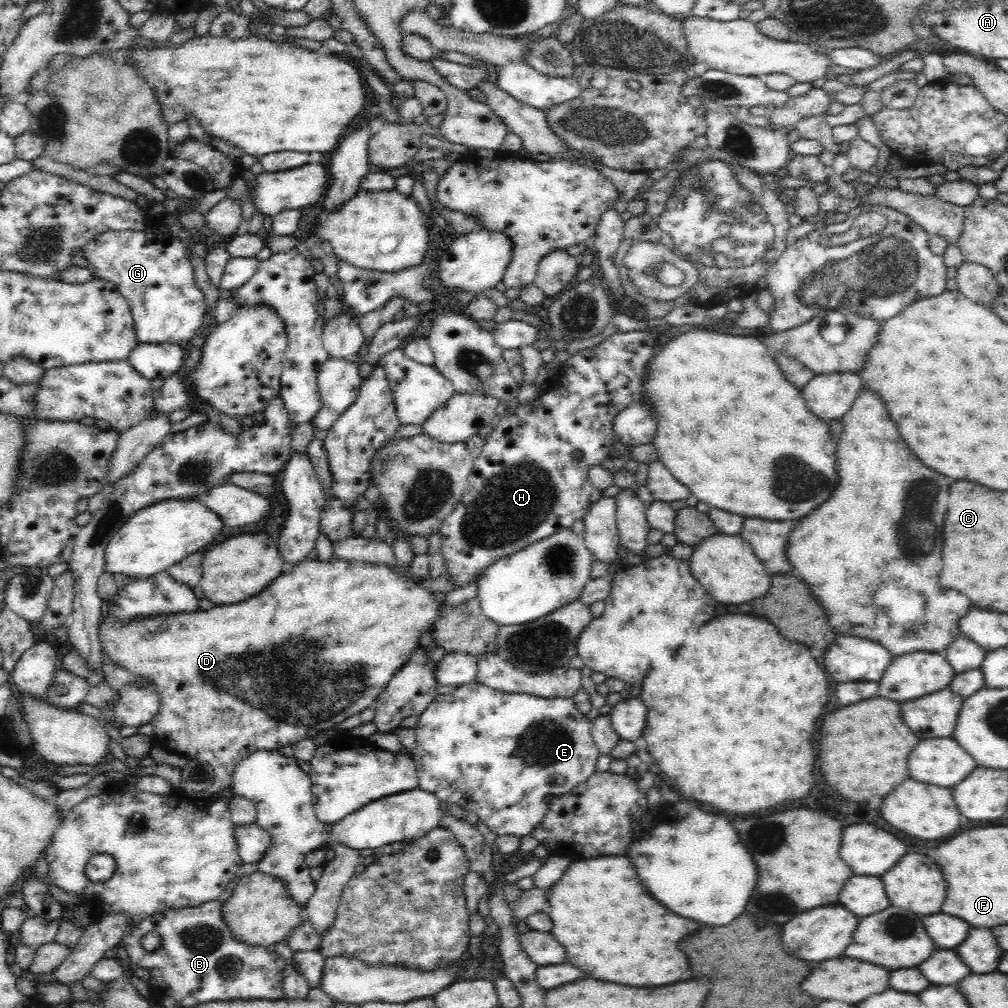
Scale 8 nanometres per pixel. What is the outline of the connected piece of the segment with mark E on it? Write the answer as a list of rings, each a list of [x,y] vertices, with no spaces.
[[[472,681],[470,684],[457,687],[451,694],[438,695],[436,700],[431,702],[428,708],[421,714],[419,722],[415,727],[416,747],[410,752],[417,768],[418,788],[434,794],[442,802],[457,804],[460,808],[468,810],[468,812],[474,812],[478,816],[479,822],[485,824],[492,832],[499,836],[512,834],[522,837],[526,836],[526,834],[530,835],[530,832],[542,822],[548,808],[549,798],[552,798],[554,795],[564,795],[571,792],[572,788],[576,788],[576,786],[582,784],[584,780],[588,780],[588,777],[595,773],[594,767],[601,754],[598,752],[593,737],[590,735],[591,722],[585,718],[585,714],[580,711],[580,708],[576,708],[572,699],[545,699],[544,697],[532,696],[526,693],[502,692]]]

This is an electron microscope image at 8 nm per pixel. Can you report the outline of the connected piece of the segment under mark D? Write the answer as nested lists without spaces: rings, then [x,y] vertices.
[[[427,553],[415,555],[408,568],[400,567],[397,571],[388,569],[386,565],[348,562],[336,558],[331,561],[319,561],[316,557],[308,558],[295,567],[285,570],[270,586],[264,588],[264,592],[240,604],[224,604],[224,606],[214,606],[212,610],[180,612],[172,616],[136,618],[136,620],[130,620],[128,624],[120,624],[118,617],[108,611],[105,616],[100,616],[98,640],[105,657],[112,659],[116,665],[120,665],[130,674],[140,677],[156,691],[156,695],[160,695],[160,708],[149,722],[153,726],[156,745],[170,753],[186,755],[189,759],[206,762],[215,769],[214,784],[206,792],[202,791],[194,795],[197,798],[209,799],[210,795],[220,788],[231,785],[236,766],[242,760],[246,760],[250,754],[278,751],[285,746],[292,746],[303,738],[313,737],[319,731],[340,724],[342,720],[359,714],[373,705],[378,694],[384,690],[385,684],[388,684],[388,680],[394,676],[396,668],[400,668],[412,654],[412,648],[416,648],[418,636],[426,632],[428,626],[434,625],[436,618],[445,610],[440,609],[441,596],[428,593],[420,587],[420,584],[412,581],[412,576],[428,578],[430,557]]]

